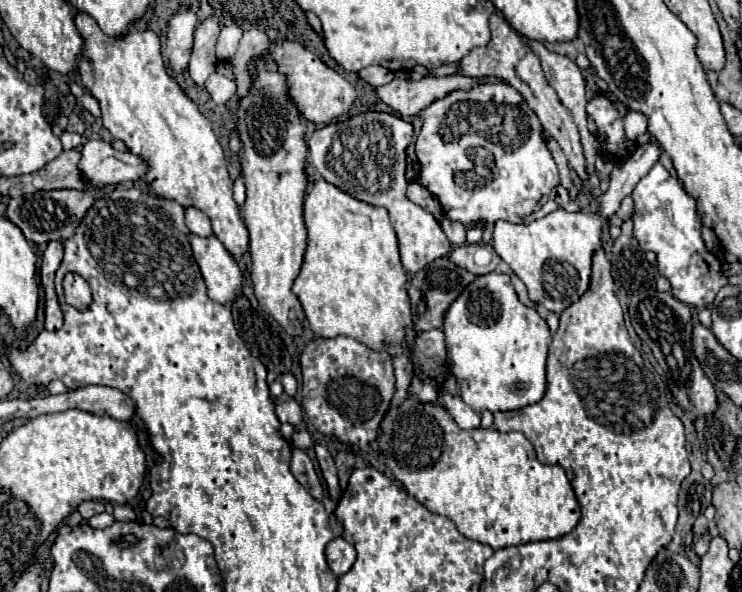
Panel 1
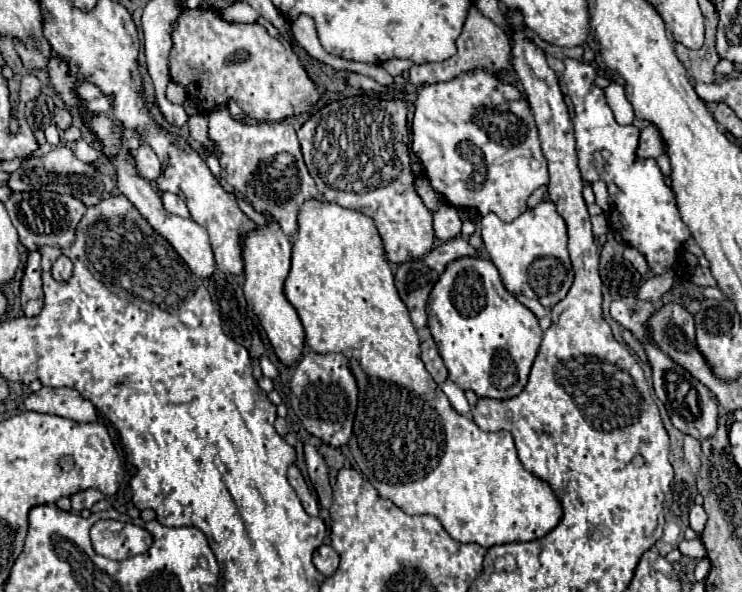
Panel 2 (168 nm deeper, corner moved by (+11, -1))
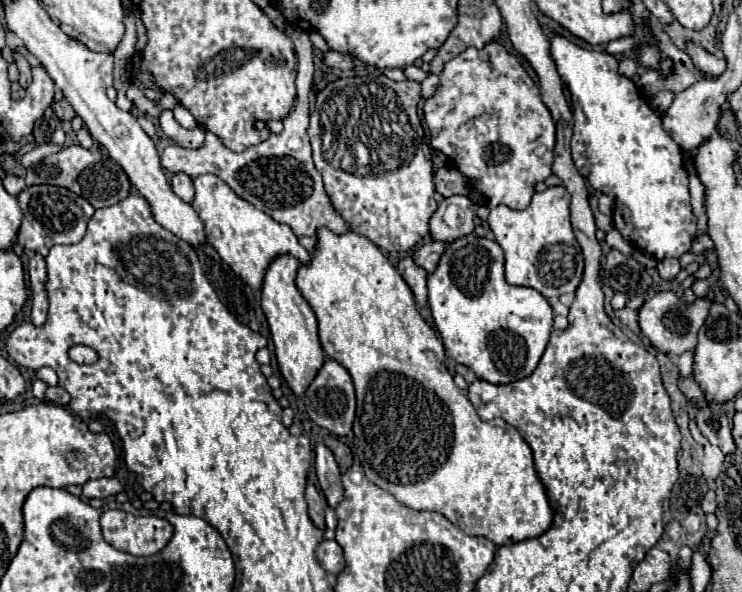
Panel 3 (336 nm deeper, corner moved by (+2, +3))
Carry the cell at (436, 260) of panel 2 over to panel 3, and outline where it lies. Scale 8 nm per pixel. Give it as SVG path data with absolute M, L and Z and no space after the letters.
M435 240L425 242L425 244L415 248L413 260L415 260L415 264L419 264L421 268L425 268L431 274L431 272L435 272L435 268L437 268L437 264L439 264L447 246L449 246L447 242L435 242Z

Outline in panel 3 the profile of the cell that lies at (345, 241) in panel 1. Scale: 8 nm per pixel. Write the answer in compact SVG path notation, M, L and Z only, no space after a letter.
M321 226L317 228L317 244L315 250L311 252L311 260L307 264L299 266L297 272L297 288L303 294L303 298L309 302L309 306L313 308L317 322L319 322L319 340L321 346L325 350L325 354L337 362L341 362L347 372L353 378L355 384L355 392L357 392L357 416L355 416L355 424L353 424L353 432L355 432L355 454L359 458L359 462L365 468L365 474L371 482L375 482L379 488L383 488L385 492L393 494L401 504L413 508L413 510L433 510L433 512L441 512L449 522L453 522L457 528L461 528L465 534L469 536L483 536L489 538L493 544L503 546L503 544L515 544L527 538L537 538L543 532L549 530L551 522L553 522L553 508L549 504L545 486L541 484L537 470L533 466L533 454L529 444L519 436L519 432L507 424L505 420L497 418L497 420L489 420L483 422L479 420L475 408L471 406L469 398L455 386L453 376L447 372L445 368L445 350L441 340L435 336L433 328L421 318L413 292L411 288L405 284L405 280L399 276L399 272L395 270L395 266L383 256L383 252L363 234L355 232L355 230L347 230L343 234L335 234L329 228Z

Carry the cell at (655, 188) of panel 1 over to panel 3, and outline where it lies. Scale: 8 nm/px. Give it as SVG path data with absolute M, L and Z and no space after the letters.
M563 36L551 38L551 56L557 64L557 70L567 82L571 92L575 128L573 128L573 162L577 170L589 180L589 184L611 196L615 200L613 224L633 246L653 254L657 260L679 258L681 254L691 250L691 240L697 234L697 216L689 204L689 188L687 174L683 168L683 154L677 144L673 144L671 136L661 128L661 116L653 112L643 96L639 96L635 84L617 74L619 62L607 52L585 50L575 46Z

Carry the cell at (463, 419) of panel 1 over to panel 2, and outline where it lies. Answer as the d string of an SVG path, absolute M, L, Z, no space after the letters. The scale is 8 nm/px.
M444 382L440 388L442 388L442 392L448 396L452 408L454 408L456 412L460 412L460 414L470 412L470 404L468 404L468 400L466 400L466 396L464 396L464 390L462 390L458 384L454 384L454 382Z

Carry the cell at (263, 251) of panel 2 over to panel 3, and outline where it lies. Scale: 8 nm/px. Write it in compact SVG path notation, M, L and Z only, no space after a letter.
M279 254L269 264L263 284L261 284L261 308L267 316L269 328L271 328L271 339L275 344L275 356L279 362L279 370L291 390L295 394L303 394L313 376L319 372L321 364L325 362L325 352L319 344L317 336L317 320L307 304L307 300L301 296L301 292L295 286L295 274L299 268L299 260L291 254Z

